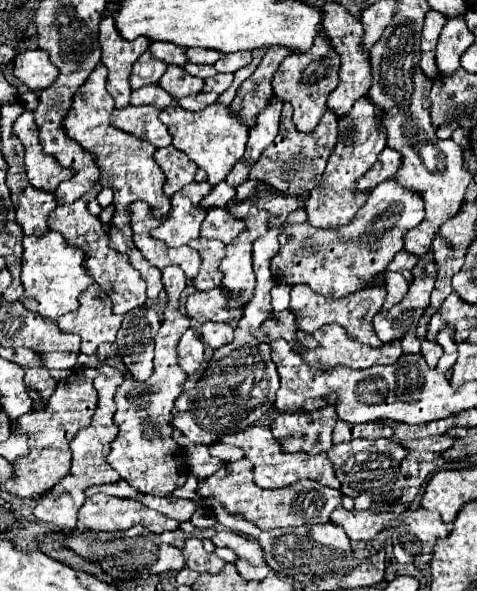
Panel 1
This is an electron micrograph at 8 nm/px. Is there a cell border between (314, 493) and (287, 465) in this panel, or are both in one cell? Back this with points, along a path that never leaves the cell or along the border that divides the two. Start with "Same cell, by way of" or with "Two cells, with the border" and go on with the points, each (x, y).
Two cells, with the border (272, 489), (279, 489), (297, 483), (302, 479), (309, 479), (317, 481), (323, 486), (329, 486), (329, 488), (340, 489), (342, 493)

